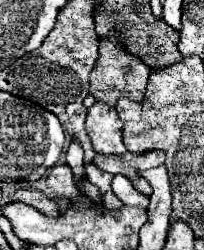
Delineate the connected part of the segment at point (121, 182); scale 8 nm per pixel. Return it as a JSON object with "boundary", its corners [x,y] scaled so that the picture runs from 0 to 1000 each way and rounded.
{"boundary":[[[564,700],[554,724],[544,724],[544,756],[623,828],[701,828],[701,836],[721,836],[721,820],[730,820],[730,788],[681,772],[613,700]]]}

